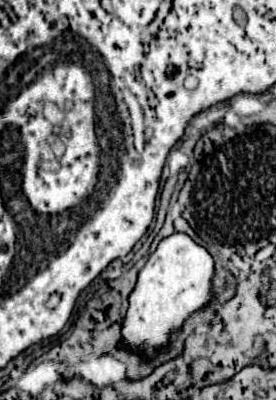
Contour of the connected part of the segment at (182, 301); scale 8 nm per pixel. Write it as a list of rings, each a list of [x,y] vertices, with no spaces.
[[[172,234],[164,238],[156,252],[148,258],[138,274],[138,284],[130,294],[128,314],[124,318],[122,336],[128,346],[136,346],[146,356],[154,356],[158,348],[168,342],[168,334],[180,328],[184,320],[210,302],[210,280],[214,274],[214,260],[206,248],[198,246],[186,234]]]

